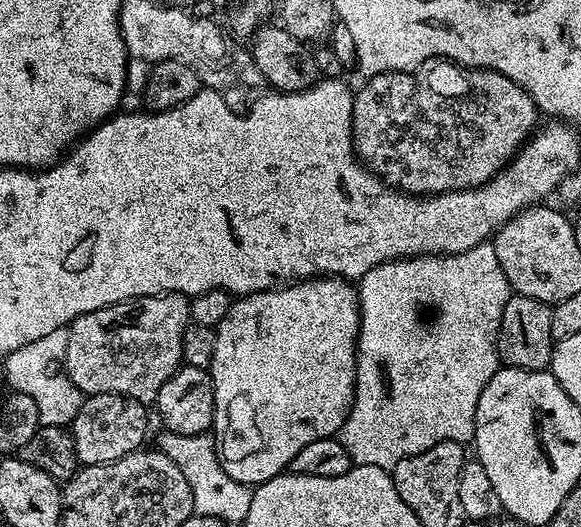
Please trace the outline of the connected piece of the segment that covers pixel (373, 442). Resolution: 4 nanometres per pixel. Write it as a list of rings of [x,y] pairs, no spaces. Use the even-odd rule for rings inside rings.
[[[493,244],[476,245],[474,249],[462,253],[399,257],[395,261],[384,261],[362,275],[356,290],[357,302],[361,304],[361,322],[357,336],[355,391],[353,406],[339,434],[339,439],[343,447],[347,447],[347,455],[352,459],[353,464],[391,471],[403,459],[411,455],[419,455],[441,441],[472,442],[475,431],[475,407],[479,407],[479,395],[483,395],[483,387],[491,383],[491,375],[495,375],[499,368],[497,336],[503,319],[503,307],[507,307],[507,299],[511,295],[507,275],[503,275],[503,267],[499,267],[499,259],[495,259]]]

